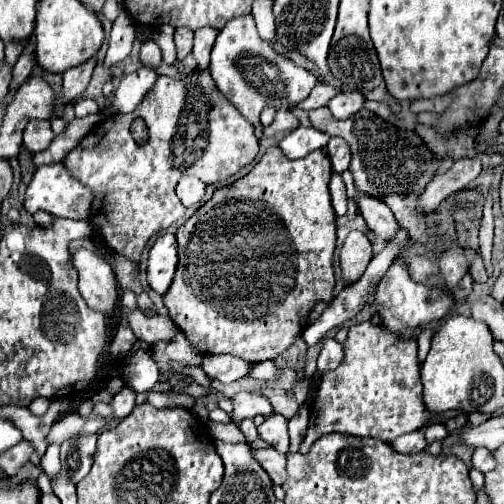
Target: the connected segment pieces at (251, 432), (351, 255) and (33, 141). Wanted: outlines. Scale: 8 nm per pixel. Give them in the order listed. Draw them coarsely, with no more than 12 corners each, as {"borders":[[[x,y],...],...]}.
{"borders":[[[245,419],[237,427],[243,431],[247,443],[259,437],[253,419]],[[351,231],[339,253],[345,287],[359,281],[373,257],[371,241]],[[31,119],[25,127],[23,145],[43,151],[55,137],[49,121]]]}

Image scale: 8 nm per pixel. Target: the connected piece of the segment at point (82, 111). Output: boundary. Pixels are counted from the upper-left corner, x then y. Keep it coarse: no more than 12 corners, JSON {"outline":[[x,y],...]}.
{"outline":[[77,99],[75,115],[85,117],[99,113],[99,105],[93,99]]}

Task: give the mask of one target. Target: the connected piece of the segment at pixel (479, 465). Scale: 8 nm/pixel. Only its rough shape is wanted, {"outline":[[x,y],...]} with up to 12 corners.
{"outline":[[475,449],[473,467],[489,473],[495,467],[491,451]]}

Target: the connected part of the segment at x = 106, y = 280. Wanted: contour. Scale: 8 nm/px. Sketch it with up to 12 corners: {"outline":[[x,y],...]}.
{"outline":[[89,249],[71,253],[79,293],[91,309],[113,315],[113,267]]}

